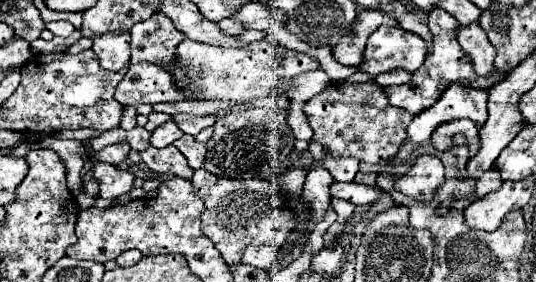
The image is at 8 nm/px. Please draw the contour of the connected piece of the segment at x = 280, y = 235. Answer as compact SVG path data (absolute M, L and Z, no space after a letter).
M199 168L195 170L191 184L195 194L205 202L205 212L201 218L203 232L209 240L213 240L229 264L241 262L241 250L247 244L271 244L281 248L287 242L289 232L299 228L293 212L289 208L285 210L283 198L265 180L227 180Z

